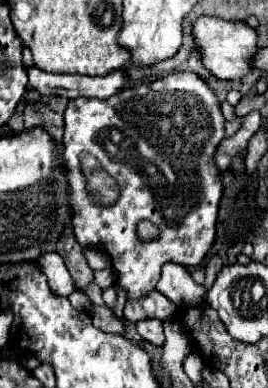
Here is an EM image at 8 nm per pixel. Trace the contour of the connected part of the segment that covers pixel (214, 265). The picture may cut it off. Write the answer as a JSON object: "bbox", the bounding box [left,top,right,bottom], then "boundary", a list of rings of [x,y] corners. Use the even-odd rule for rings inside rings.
{"bbox":[205,255,223,289],"boundary":[[[213,255],[211,259],[209,259],[209,263],[205,265],[205,287],[209,289],[211,287],[211,283],[215,281],[215,273],[221,269],[221,265],[223,265],[223,259],[219,257],[219,255]]]}

